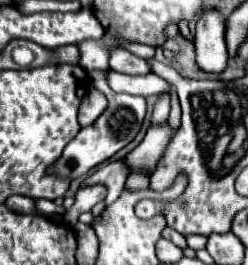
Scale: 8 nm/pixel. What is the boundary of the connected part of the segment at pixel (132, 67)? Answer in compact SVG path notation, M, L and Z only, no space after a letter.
M121 47L109 49L109 67L117 73L127 73L127 75L149 73L149 67L147 67L145 59L139 59L135 55L131 55L129 51L121 49Z

